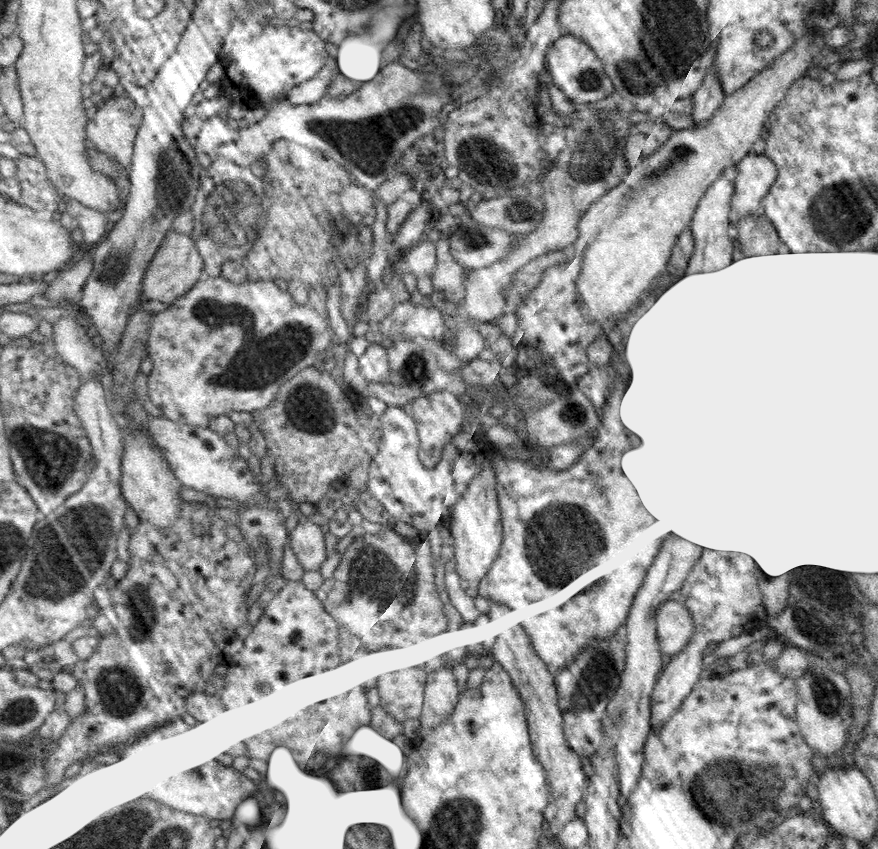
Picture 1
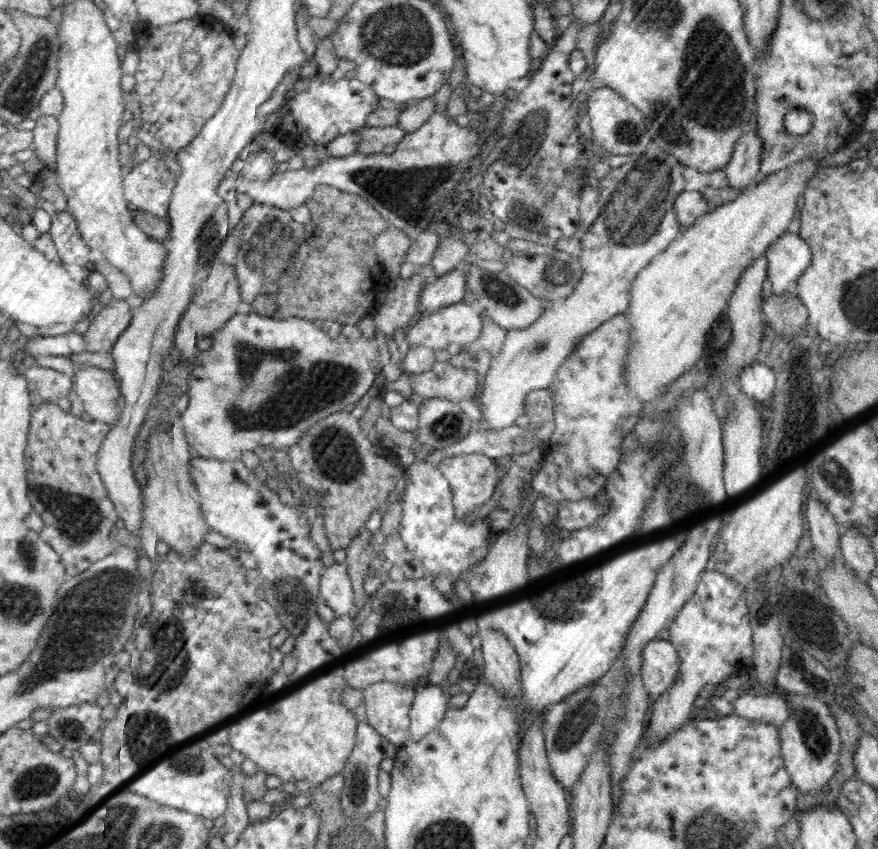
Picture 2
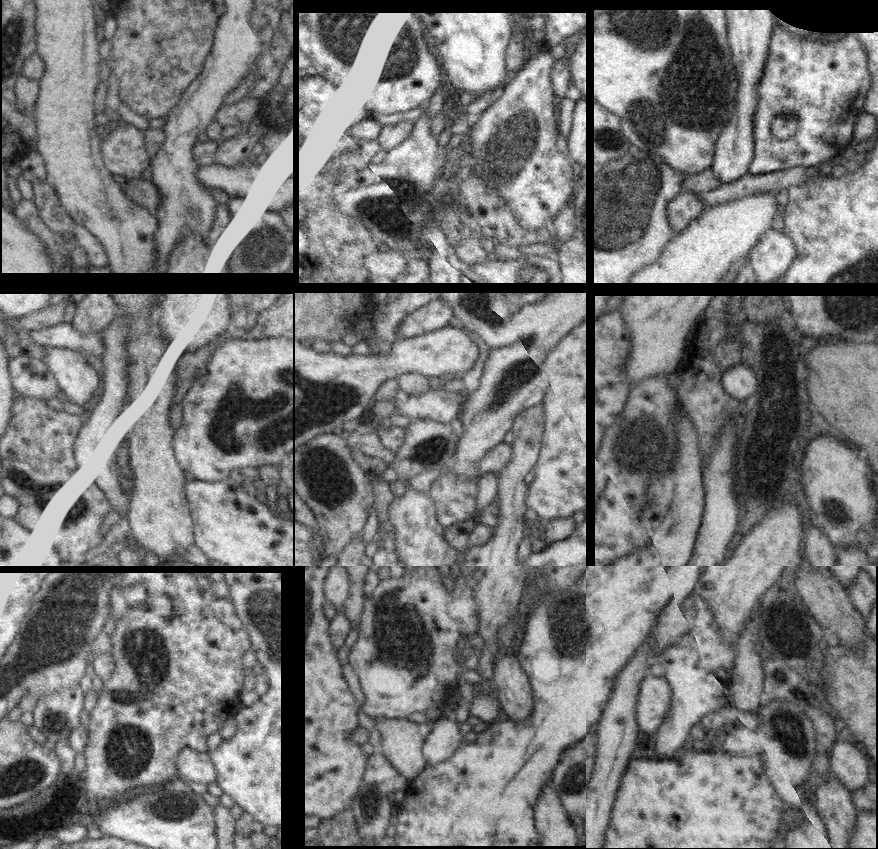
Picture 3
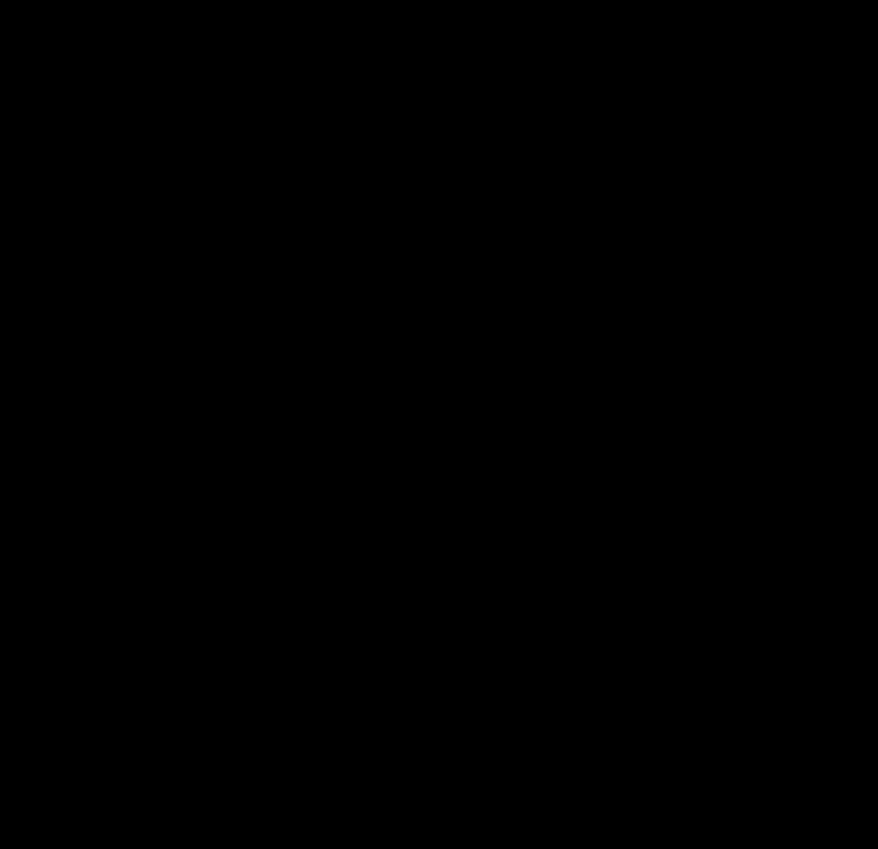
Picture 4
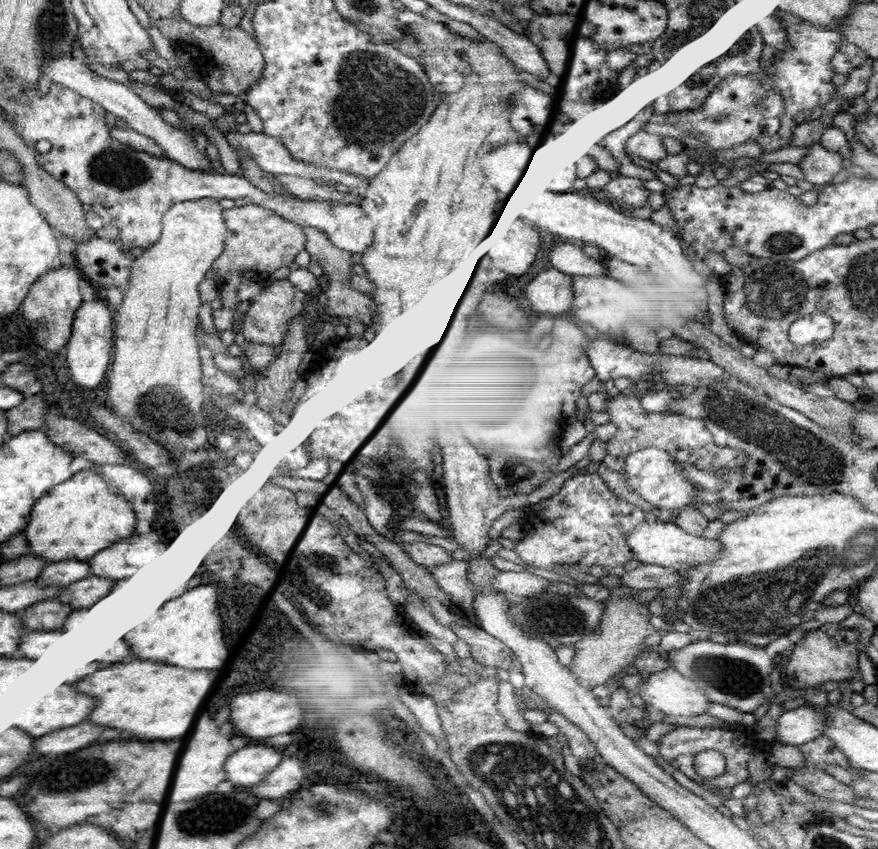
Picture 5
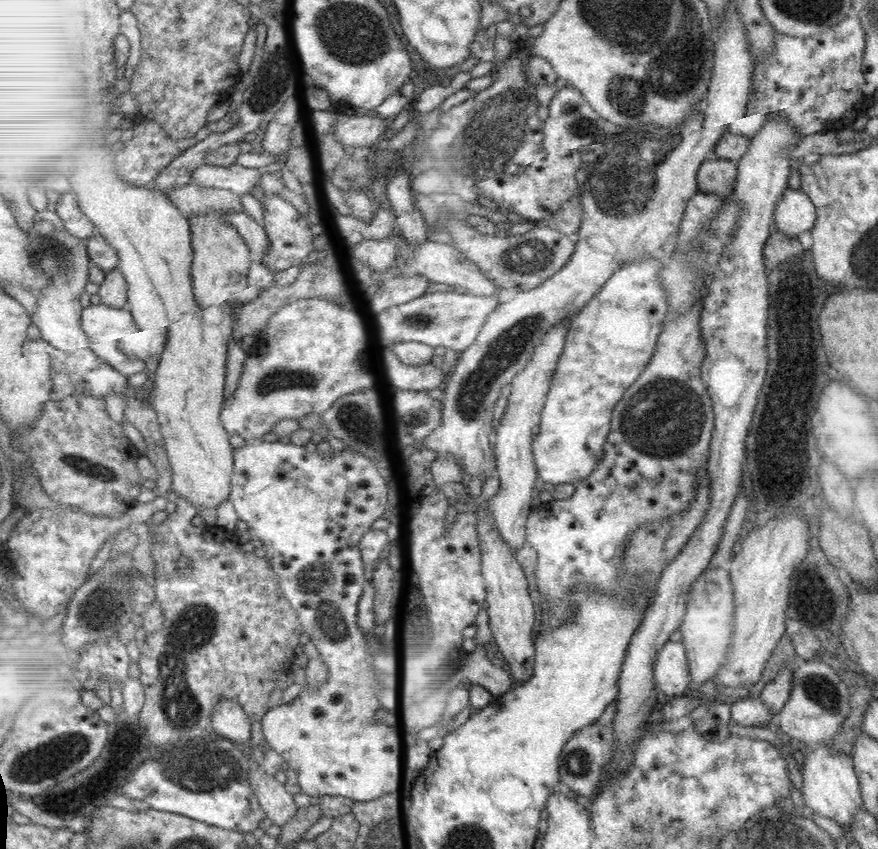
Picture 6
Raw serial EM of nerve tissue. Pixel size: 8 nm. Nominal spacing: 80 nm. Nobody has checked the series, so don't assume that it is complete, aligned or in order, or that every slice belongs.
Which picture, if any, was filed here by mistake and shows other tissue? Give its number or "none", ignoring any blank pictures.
5

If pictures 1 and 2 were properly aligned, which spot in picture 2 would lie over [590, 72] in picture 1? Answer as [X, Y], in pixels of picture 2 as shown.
[631, 122]

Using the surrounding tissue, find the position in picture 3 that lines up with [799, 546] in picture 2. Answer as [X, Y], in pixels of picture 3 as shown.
[786, 567]

